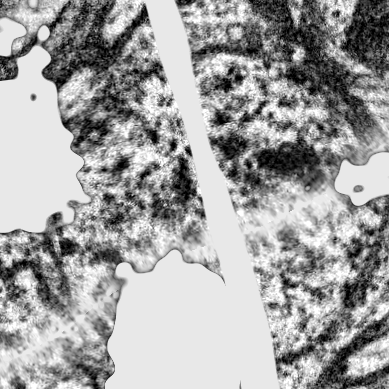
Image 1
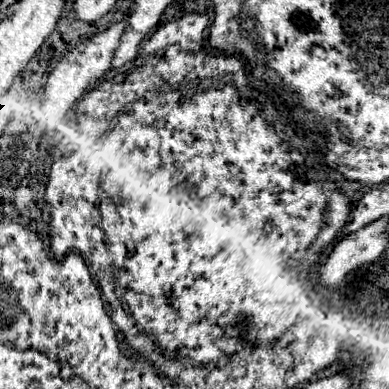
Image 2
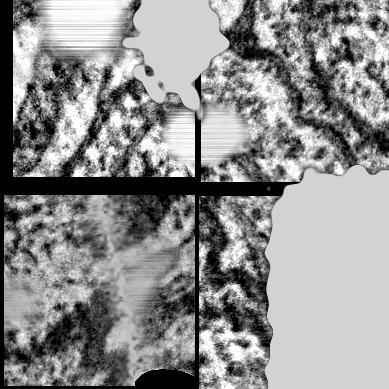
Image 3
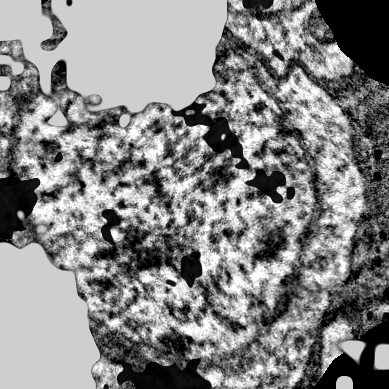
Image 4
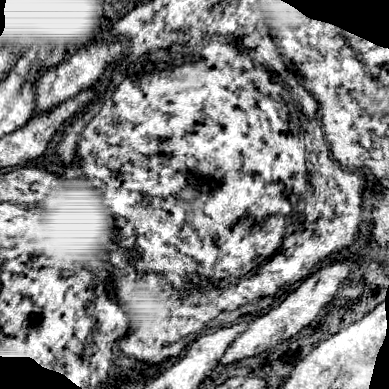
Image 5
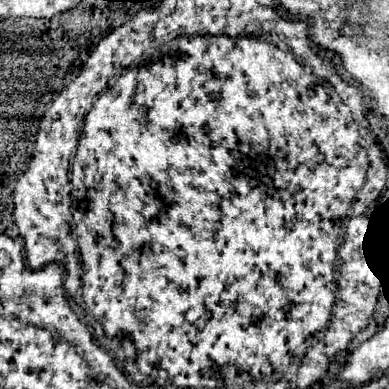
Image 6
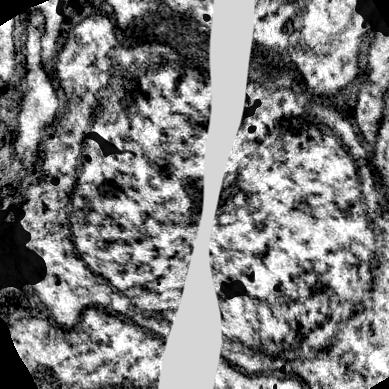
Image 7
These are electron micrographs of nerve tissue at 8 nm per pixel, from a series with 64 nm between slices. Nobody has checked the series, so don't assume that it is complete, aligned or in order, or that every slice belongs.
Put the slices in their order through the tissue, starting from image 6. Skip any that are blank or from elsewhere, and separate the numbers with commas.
6, 4, 1, 7, 2, 5, 3

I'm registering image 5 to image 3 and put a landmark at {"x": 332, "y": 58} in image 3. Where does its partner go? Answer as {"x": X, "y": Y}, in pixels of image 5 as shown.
{"x": 286, "y": 144}

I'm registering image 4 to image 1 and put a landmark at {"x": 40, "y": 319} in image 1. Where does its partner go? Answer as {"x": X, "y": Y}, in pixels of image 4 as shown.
{"x": 255, "y": 41}

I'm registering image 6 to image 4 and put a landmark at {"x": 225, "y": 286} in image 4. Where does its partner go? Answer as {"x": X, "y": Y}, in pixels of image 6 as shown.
{"x": 192, "y": 94}

